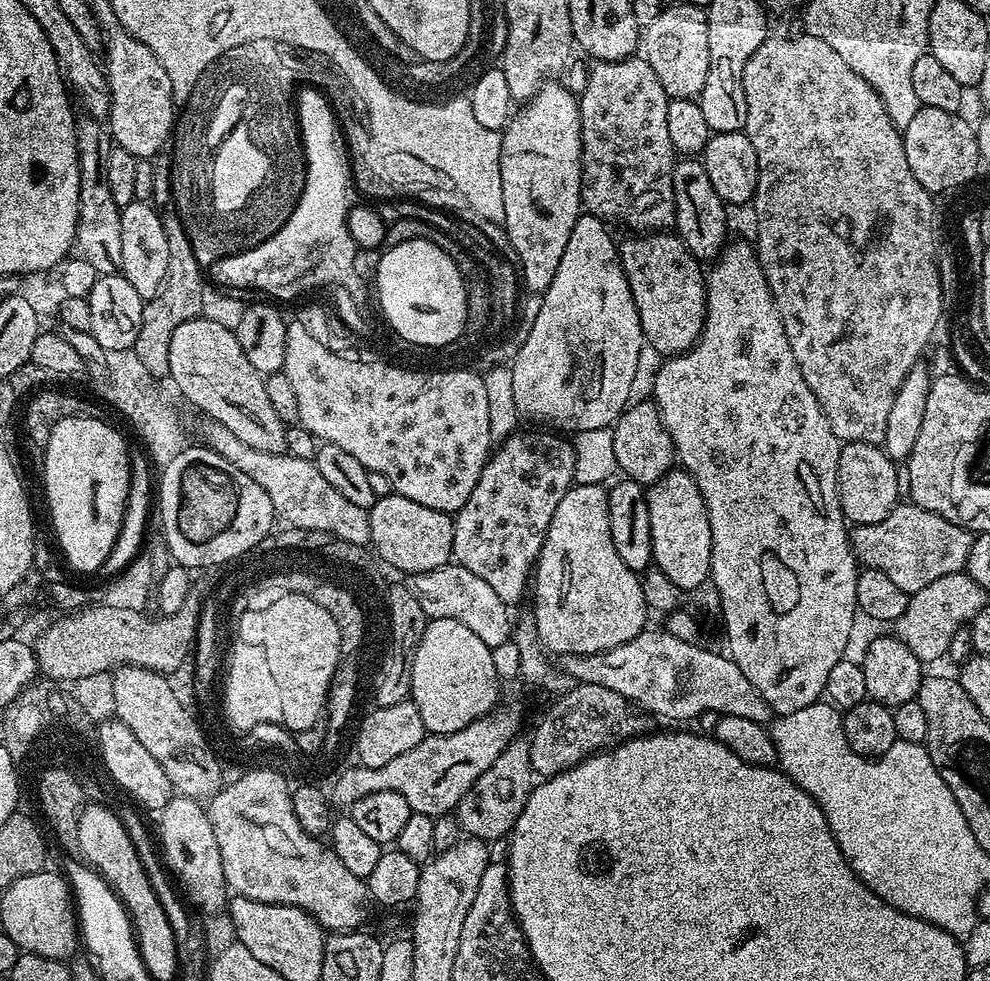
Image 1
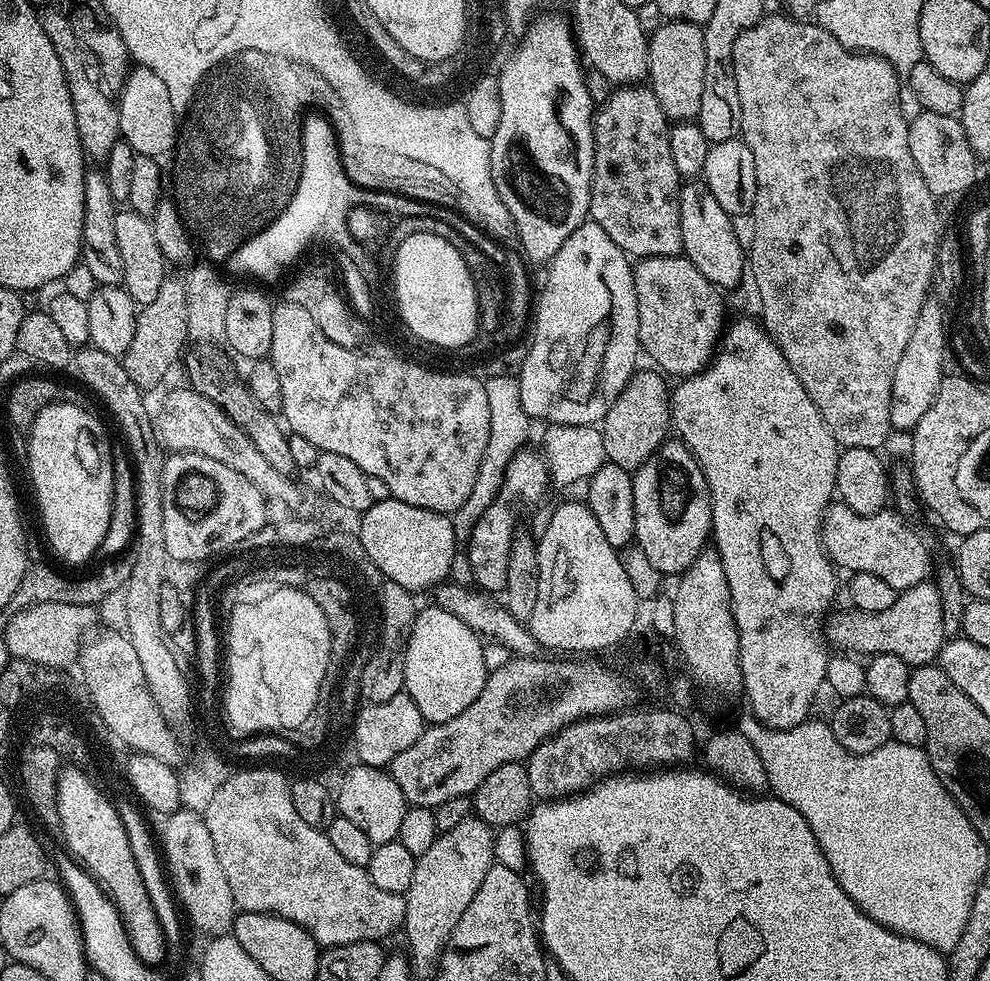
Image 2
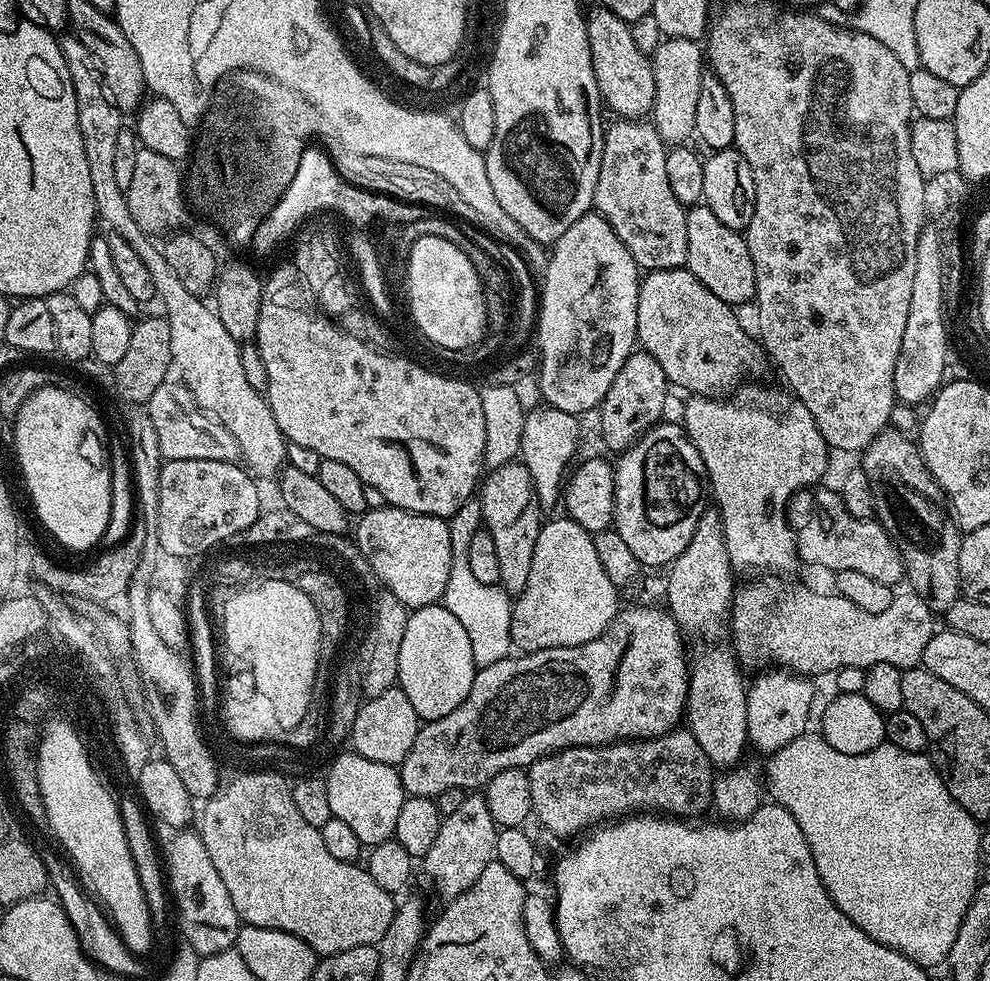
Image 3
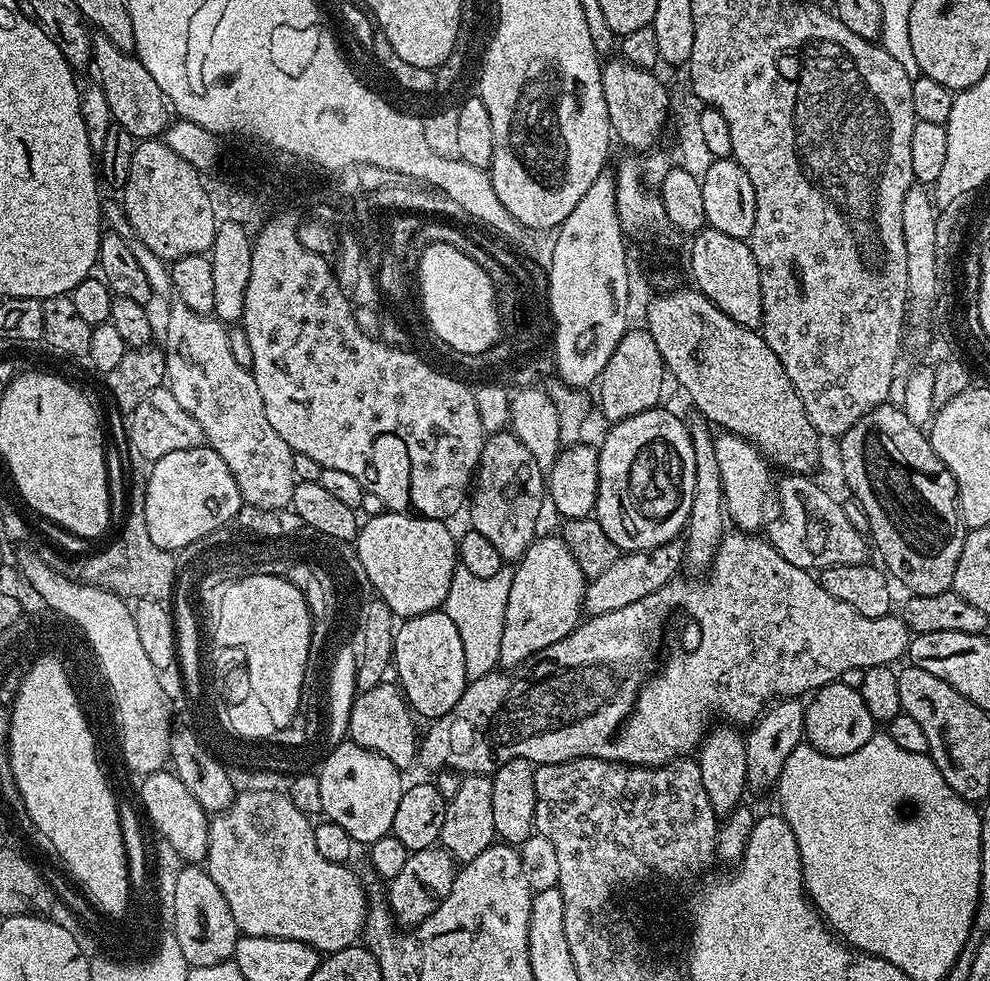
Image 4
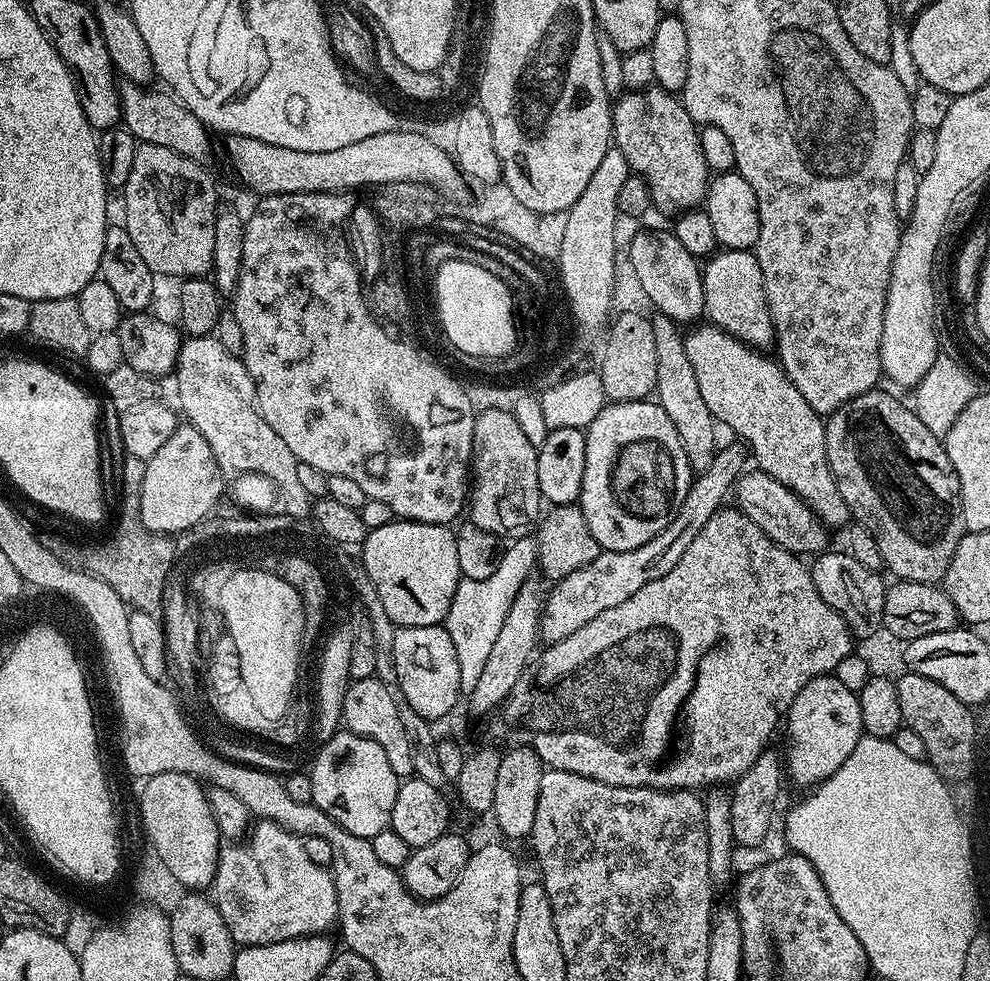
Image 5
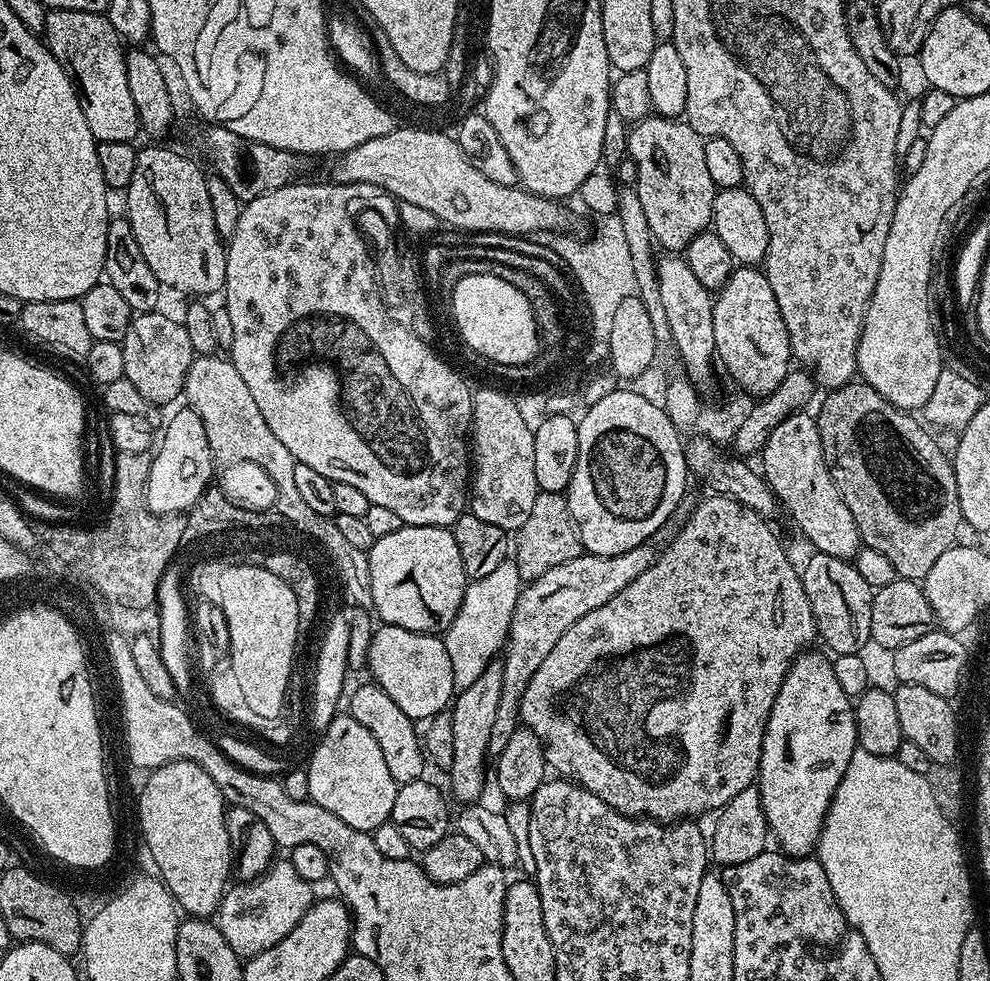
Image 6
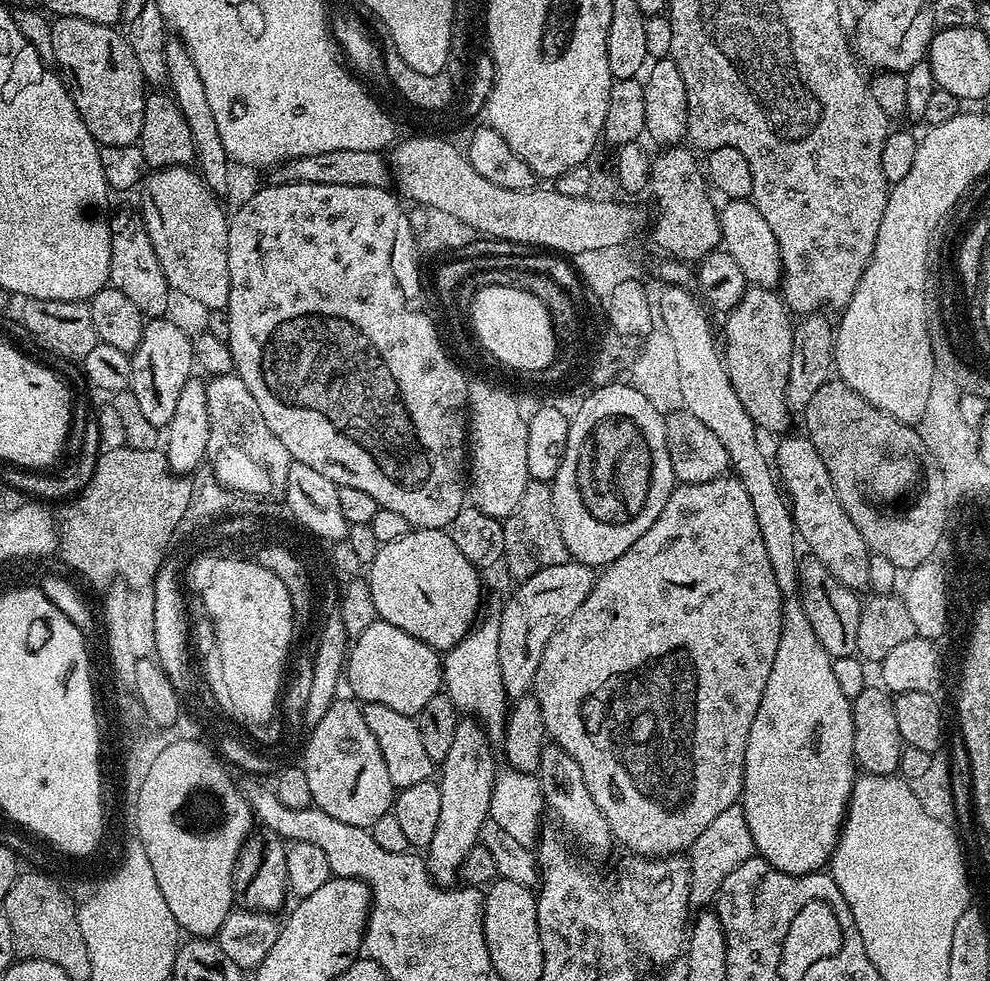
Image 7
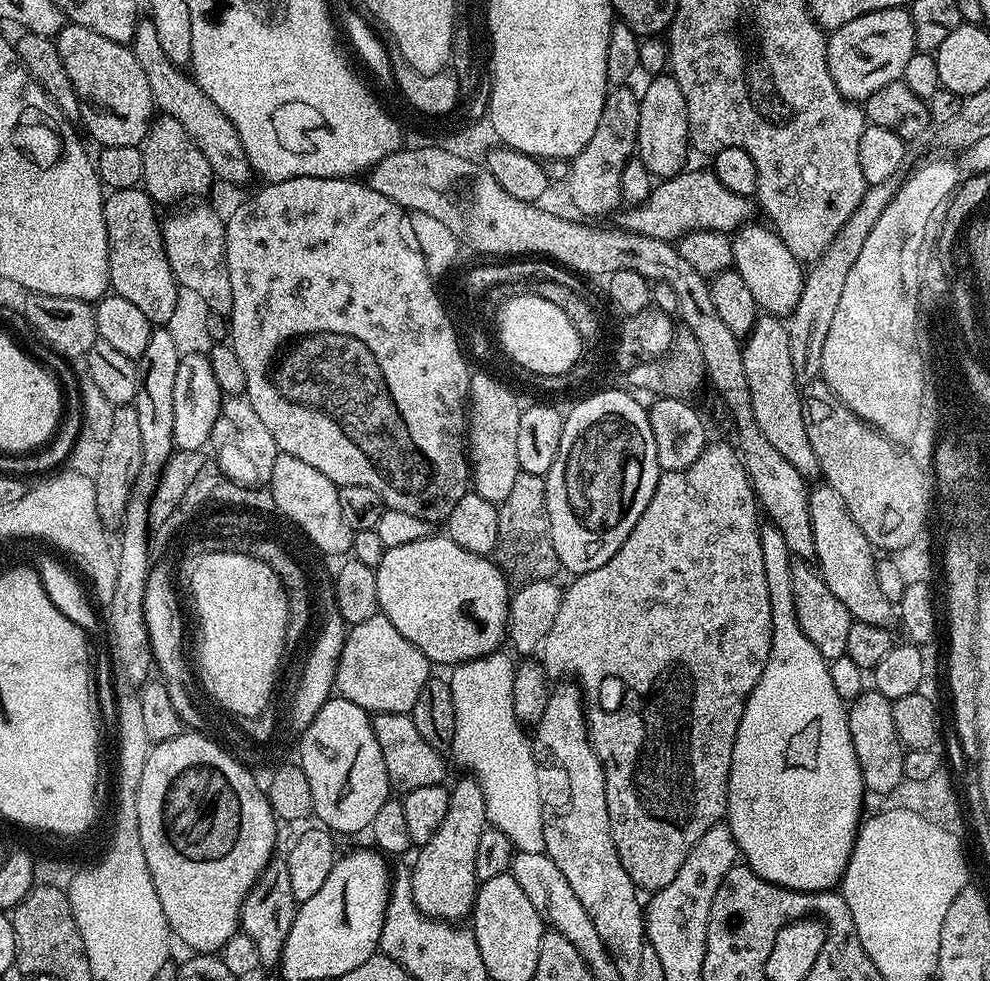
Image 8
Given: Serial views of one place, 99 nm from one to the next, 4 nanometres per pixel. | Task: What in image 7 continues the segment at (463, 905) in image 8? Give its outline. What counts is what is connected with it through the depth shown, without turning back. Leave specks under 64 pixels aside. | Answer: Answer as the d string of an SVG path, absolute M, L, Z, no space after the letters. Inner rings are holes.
M462 718L454 730L454 742L438 768L442 803L438 827L426 849L428 872L435 884L452 886L457 883L466 854L481 843L483 826L490 820L490 798L494 790L498 765L492 757L492 743L484 725L475 718Z

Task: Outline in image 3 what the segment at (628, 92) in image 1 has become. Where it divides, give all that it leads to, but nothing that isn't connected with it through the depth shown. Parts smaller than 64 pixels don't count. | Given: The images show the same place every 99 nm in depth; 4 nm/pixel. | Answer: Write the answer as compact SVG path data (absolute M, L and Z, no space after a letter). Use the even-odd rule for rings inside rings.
M620 118L614 122L605 129L593 207L610 222L611 228L643 271L685 267L688 263L688 215L685 205L674 197L667 181L667 145L649 121Z

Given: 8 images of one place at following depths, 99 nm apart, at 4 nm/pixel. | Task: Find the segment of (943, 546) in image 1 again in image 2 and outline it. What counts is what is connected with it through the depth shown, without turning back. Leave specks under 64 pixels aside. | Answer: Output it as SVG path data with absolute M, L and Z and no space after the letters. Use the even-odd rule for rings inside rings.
M833 502L824 511L824 520L820 524L820 540L824 543L824 552L837 569L851 574L878 574L886 578L889 586L899 594L910 586L918 586L933 575L932 552L928 544L893 510L863 516L854 514L850 506Z

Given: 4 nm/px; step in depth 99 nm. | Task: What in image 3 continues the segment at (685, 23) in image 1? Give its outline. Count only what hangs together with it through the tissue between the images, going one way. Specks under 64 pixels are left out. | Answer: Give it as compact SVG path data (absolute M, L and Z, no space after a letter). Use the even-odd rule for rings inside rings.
M674 38L661 39L658 50L651 53L652 73L654 74L654 106L650 113L650 123L656 128L664 145L680 146L693 139L696 123L694 117L698 115L698 94L702 90L702 74L706 70L706 52L695 40Z

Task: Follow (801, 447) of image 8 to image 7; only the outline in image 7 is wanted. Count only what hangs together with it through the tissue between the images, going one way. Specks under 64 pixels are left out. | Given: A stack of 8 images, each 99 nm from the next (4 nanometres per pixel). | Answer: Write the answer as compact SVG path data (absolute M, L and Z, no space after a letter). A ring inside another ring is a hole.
M752 286L742 294L742 302L738 302L738 306L729 310L723 320L722 355L726 370L730 374L730 382L738 394L738 402L746 406L746 414L750 414L750 418L761 433L787 433L790 409L786 402L786 378L790 378L790 354L794 346L792 337L794 320L789 313L788 305L784 303L779 291Z

